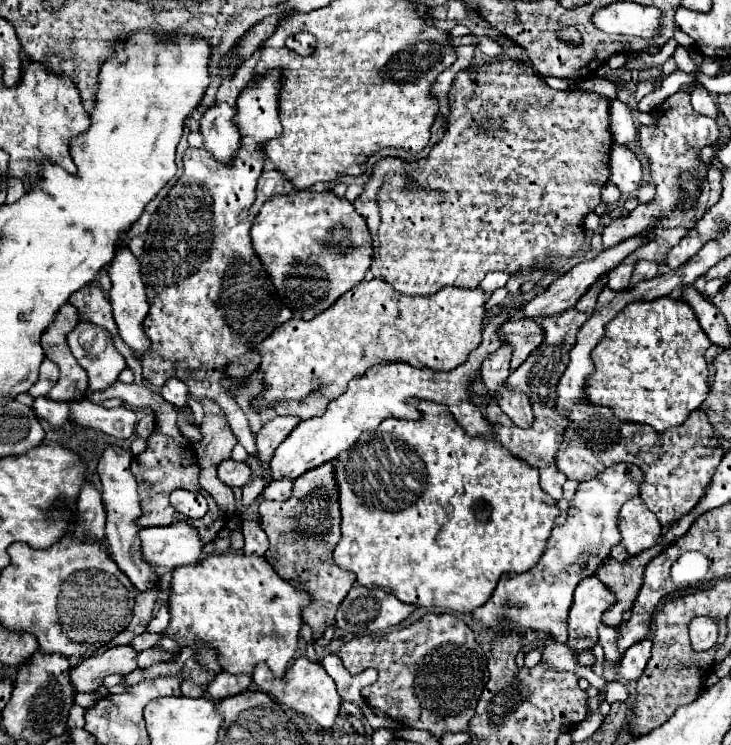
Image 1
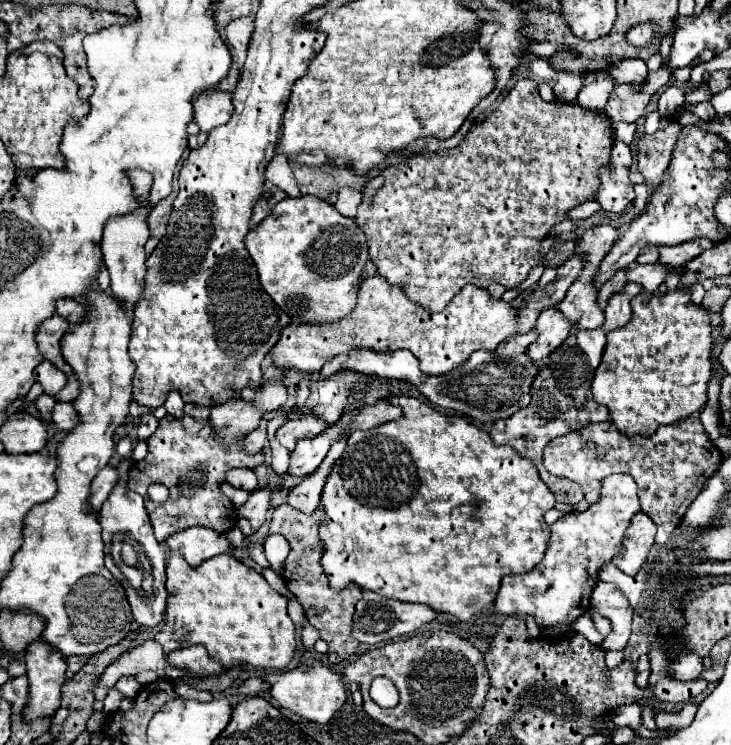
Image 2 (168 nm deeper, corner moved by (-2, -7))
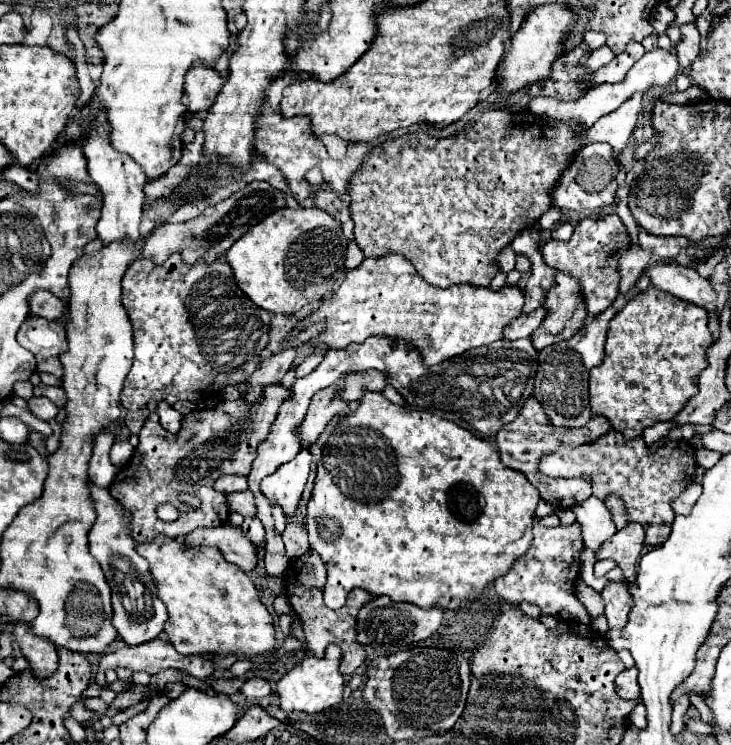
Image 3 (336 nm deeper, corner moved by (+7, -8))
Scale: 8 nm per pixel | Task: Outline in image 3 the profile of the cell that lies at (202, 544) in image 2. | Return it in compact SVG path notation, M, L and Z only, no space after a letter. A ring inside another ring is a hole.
M225 524L223 528L197 528L195 532L185 536L183 544L187 544L189 548L215 546L229 562L237 564L245 572L257 564L255 544L239 528L233 528L229 524Z

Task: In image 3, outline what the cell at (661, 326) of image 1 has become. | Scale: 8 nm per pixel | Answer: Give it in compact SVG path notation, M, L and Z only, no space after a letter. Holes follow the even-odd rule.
M655 288L639 292L611 320L605 342L605 358L589 372L591 412L605 416L611 422L613 430L627 436L627 440L641 436L645 428L657 422L673 420L683 410L683 404L695 394L695 380L699 372L707 366L705 350L711 342L713 338L707 328L705 308L687 304L683 300L663 300L663 294Z

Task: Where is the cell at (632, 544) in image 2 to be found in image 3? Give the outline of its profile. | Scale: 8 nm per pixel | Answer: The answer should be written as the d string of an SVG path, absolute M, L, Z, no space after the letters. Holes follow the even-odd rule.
M629 522L625 528L617 530L609 540L605 540L597 552L597 558L611 558L623 570L627 580L635 578L639 556L645 544L645 530L637 522Z

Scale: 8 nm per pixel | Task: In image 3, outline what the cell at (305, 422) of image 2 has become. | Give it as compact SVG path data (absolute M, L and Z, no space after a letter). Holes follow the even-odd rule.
M339 378L335 386L319 390L311 398L305 420L295 428L295 434L299 436L301 442L313 444L319 438L319 434L325 430L325 426L333 420L335 414L343 414L349 410L349 404L343 404L343 400L335 396L335 388L339 388L339 384L343 384L343 378Z

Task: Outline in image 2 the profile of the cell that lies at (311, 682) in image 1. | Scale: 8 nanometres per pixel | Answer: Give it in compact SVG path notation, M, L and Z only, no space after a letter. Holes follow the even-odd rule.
M310 659L288 673L274 673L268 677L268 681L272 683L270 695L280 707L286 707L296 715L322 725L328 723L330 717L346 703L346 685L342 681L342 675L318 659ZM298 675L300 675L300 681L298 681Z

